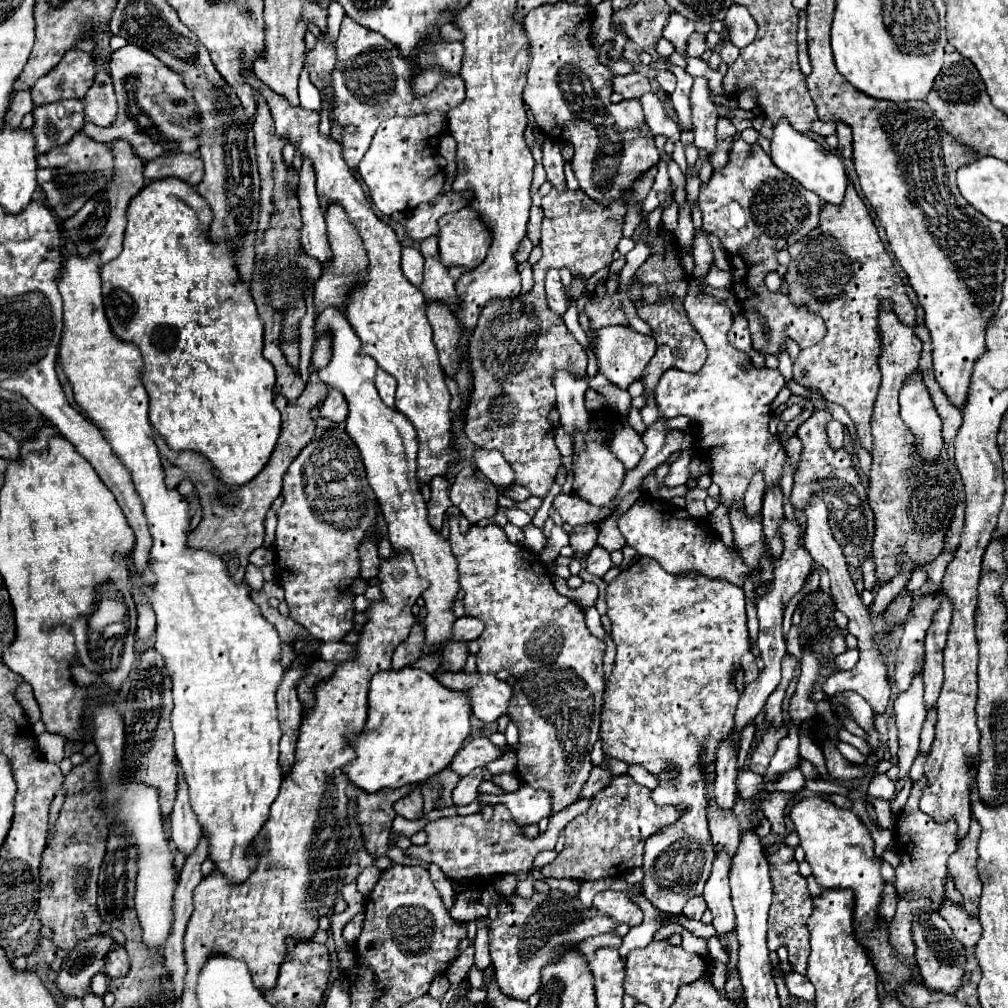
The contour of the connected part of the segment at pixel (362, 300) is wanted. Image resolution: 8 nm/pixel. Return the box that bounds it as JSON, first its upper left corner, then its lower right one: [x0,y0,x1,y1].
[245,71,461,483]

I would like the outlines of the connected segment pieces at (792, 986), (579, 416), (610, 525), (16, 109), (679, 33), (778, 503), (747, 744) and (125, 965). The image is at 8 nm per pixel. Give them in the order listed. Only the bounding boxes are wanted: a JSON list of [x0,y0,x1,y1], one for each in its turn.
[[785,973,815,1003],[553,371,589,437],[597,513,627,551],[7,87,33,127],[663,13,695,57],[761,483,785,559],[739,721,755,773],[103,945,129,979]]

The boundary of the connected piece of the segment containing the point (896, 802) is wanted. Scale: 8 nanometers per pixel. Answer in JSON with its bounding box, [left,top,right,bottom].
[891,778,913,814]

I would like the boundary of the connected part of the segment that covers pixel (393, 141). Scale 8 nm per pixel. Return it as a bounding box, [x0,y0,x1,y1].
[357,113,447,215]

